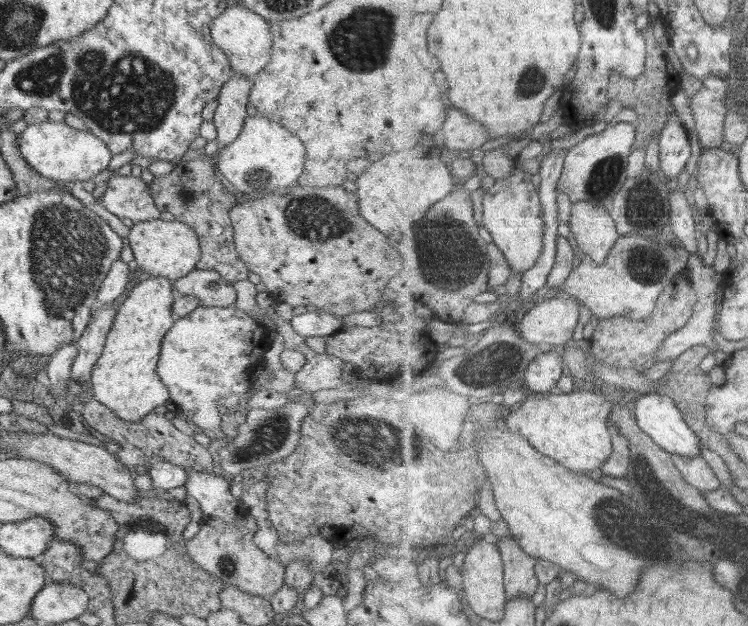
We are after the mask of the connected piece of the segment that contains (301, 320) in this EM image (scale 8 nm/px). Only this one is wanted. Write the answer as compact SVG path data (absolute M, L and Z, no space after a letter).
M320 310L294 315L290 322L293 329L305 338L332 335L343 327L341 317Z

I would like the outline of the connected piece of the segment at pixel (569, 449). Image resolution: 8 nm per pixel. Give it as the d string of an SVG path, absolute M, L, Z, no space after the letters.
M590 390L570 394L534 392L522 408L511 412L504 426L527 436L546 456L552 456L571 469L590 473L615 455L615 437L608 419L613 412L613 397Z

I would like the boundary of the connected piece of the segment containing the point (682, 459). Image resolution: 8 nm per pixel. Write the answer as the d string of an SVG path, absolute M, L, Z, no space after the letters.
M675 454L675 461L682 469L685 477L704 492L708 489L720 489L726 486L718 476L716 469L702 454L700 456L682 456L682 454Z

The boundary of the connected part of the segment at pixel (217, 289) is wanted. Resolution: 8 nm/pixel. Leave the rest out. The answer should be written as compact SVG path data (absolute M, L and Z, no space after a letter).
M194 269L186 276L173 282L176 297L192 295L200 299L200 304L209 307L227 307L236 302L236 290L232 283L220 277L214 269Z

